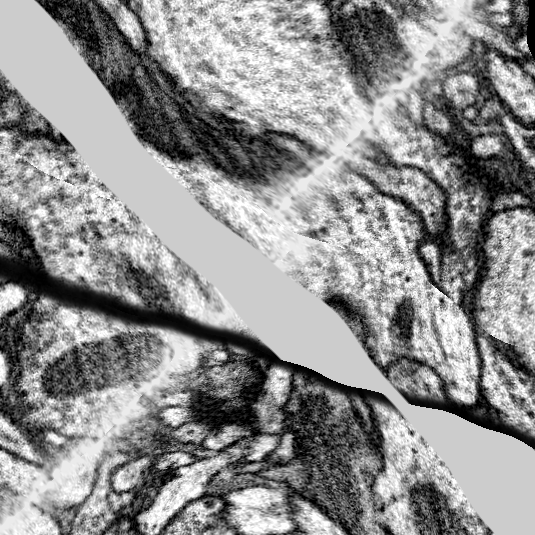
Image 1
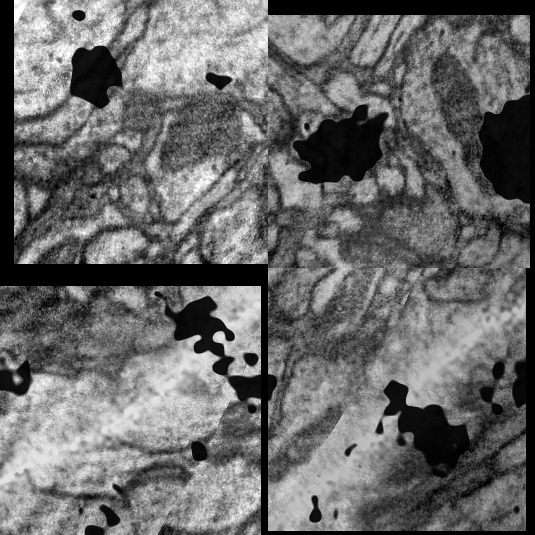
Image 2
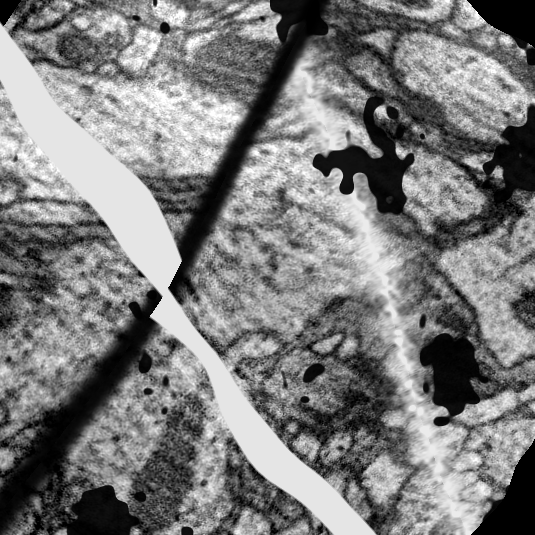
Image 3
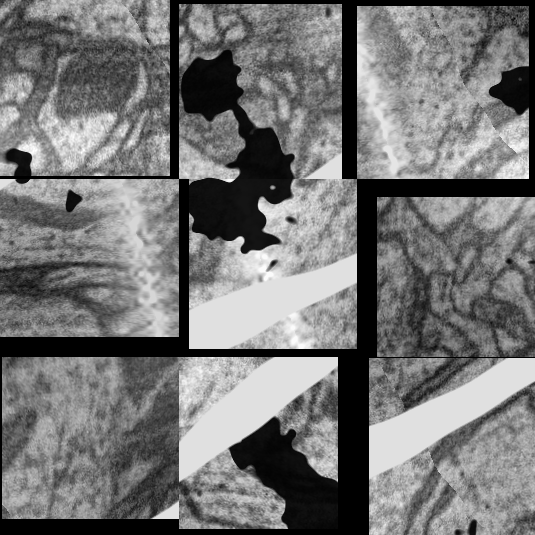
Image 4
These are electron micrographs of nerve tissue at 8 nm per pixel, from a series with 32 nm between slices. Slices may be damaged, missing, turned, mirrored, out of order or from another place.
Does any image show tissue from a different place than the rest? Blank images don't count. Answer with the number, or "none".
none

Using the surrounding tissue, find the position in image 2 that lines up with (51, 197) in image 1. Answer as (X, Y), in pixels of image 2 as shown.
(406, 360)

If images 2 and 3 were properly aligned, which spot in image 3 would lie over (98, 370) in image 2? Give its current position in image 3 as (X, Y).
(416, 275)

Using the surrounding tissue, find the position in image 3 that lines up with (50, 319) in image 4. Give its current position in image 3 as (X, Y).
(428, 73)

